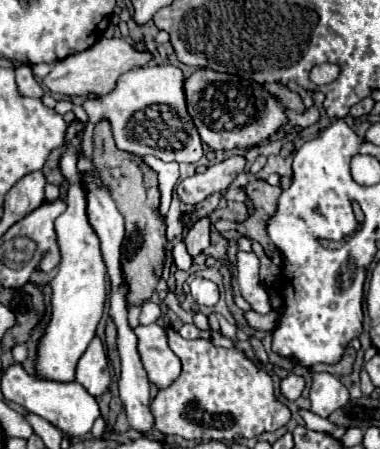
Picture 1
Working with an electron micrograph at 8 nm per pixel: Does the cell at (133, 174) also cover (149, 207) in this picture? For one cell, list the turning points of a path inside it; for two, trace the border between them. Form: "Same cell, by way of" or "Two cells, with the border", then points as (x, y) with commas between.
Same cell, by way of (146, 207)

